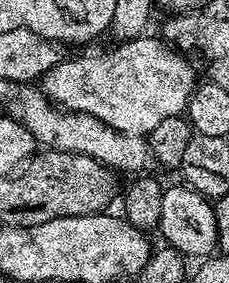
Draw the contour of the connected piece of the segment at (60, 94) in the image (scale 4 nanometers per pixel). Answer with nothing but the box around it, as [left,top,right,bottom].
[41,37,197,136]

